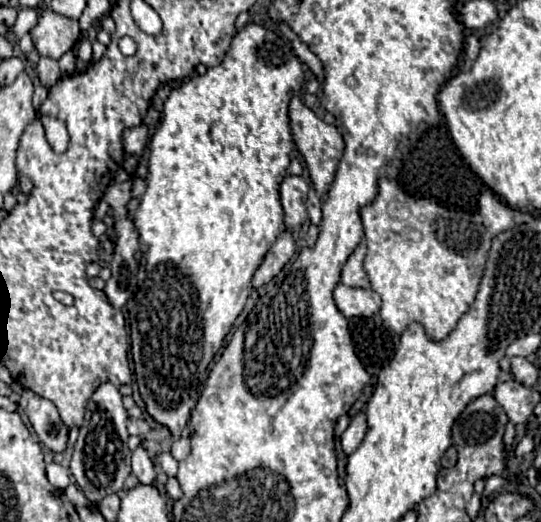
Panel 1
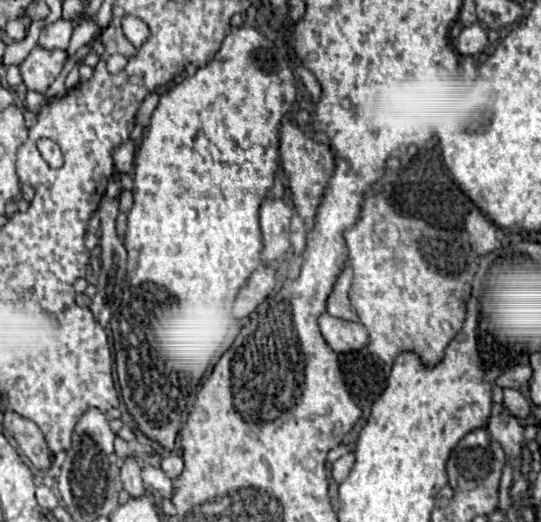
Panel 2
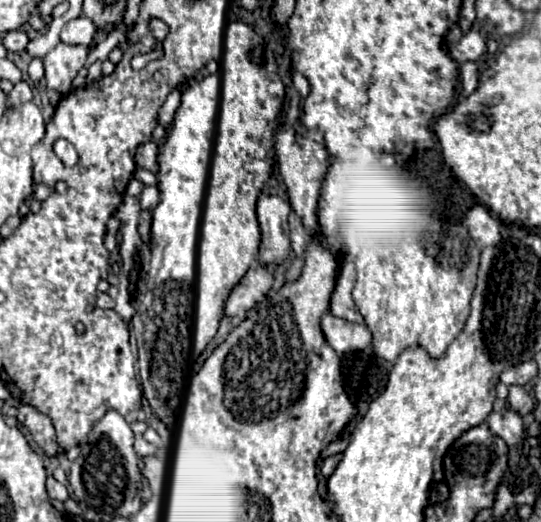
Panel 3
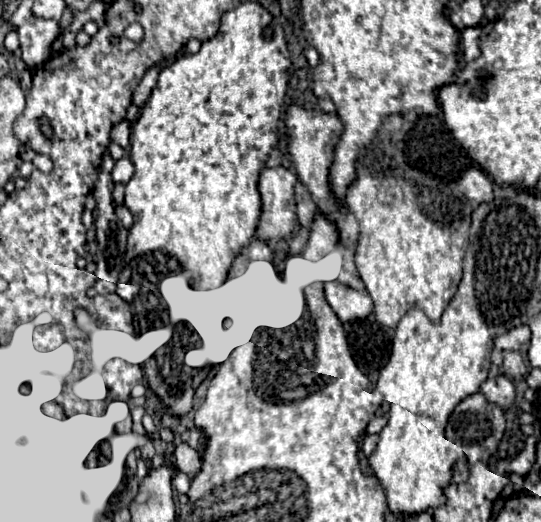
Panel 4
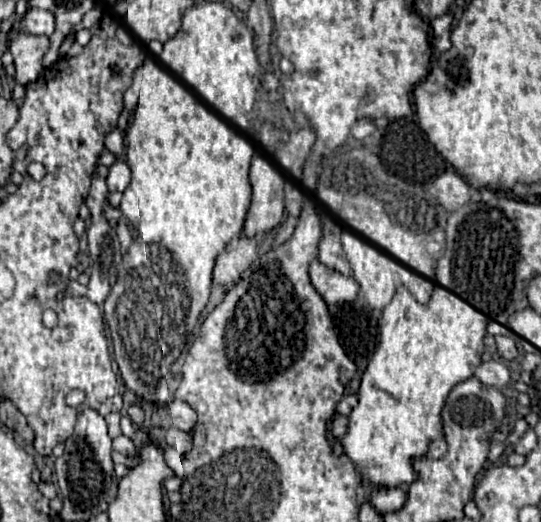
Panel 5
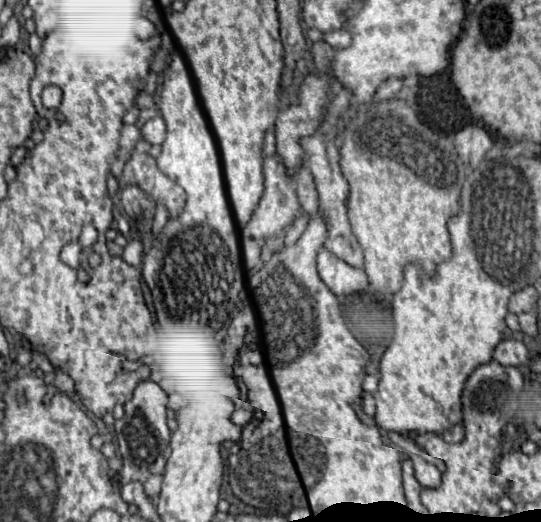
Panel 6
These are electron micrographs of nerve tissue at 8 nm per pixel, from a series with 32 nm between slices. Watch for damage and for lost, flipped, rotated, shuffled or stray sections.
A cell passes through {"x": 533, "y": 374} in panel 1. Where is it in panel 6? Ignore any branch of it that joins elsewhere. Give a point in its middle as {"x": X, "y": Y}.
{"x": 529, "y": 323}

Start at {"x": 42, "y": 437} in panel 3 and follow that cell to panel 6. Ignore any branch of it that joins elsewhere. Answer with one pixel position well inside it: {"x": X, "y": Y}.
{"x": 66, "y": 385}

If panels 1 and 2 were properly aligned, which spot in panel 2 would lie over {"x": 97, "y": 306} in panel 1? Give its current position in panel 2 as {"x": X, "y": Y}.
{"x": 81, "y": 325}

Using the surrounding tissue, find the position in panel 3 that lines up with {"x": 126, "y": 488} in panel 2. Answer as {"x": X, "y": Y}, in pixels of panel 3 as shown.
{"x": 149, "y": 491}

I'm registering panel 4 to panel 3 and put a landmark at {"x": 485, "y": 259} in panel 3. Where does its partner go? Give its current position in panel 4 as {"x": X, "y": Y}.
{"x": 478, "y": 220}

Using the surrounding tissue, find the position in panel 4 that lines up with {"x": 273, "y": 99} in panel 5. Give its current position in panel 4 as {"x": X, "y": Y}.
{"x": 303, "y": 89}

